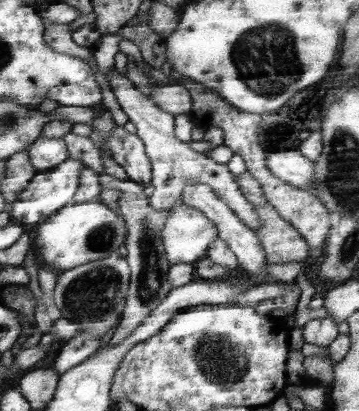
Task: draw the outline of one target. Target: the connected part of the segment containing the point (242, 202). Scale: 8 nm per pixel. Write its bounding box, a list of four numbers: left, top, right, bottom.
[108,69,258,232]

